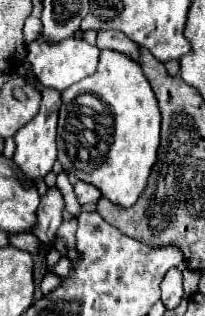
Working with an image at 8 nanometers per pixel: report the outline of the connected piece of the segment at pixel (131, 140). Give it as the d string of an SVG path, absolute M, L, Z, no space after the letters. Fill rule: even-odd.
M101 50L97 72L87 76L85 80L77 82L63 90L63 104L59 110L59 126L57 126L57 150L63 170L75 174L79 180L89 182L101 190L105 198L119 206L133 206L143 192L149 172L157 158L159 148L159 126L161 126L161 112L155 102L155 94L151 84L147 82L139 62L131 60L131 56L119 54L115 50ZM93 94L105 104L105 112L95 112L91 106L79 104L79 96Z

